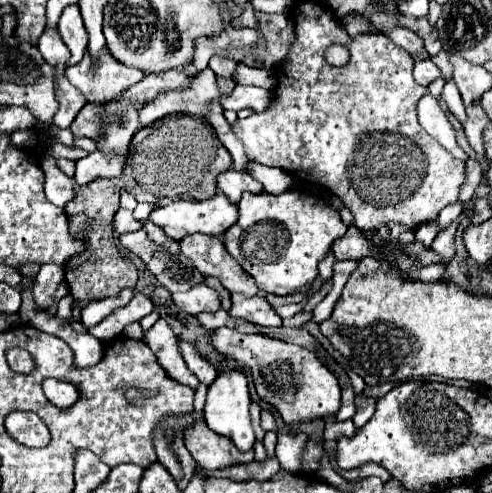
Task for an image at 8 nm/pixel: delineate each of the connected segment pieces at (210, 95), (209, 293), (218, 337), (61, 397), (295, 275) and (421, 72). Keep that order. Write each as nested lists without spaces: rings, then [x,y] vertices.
[[[205,69],[193,79],[193,85],[189,85],[189,89],[183,89],[181,93],[165,93],[153,105],[145,105],[139,113],[137,129],[149,127],[155,121],[161,121],[163,117],[173,113],[207,117],[211,103],[221,101],[221,91],[215,79],[215,73],[211,69]]]
[[[193,285],[189,291],[173,293],[173,303],[191,315],[197,315],[201,311],[213,311],[219,309],[219,297],[213,289],[205,285]]]
[[[219,327],[211,333],[211,345],[225,357],[239,363],[241,369],[249,369],[257,395],[279,411],[285,425],[295,427],[305,421],[325,419],[335,415],[341,407],[341,391],[331,371],[321,365],[315,353],[285,341],[277,341],[265,335],[245,335],[229,327]]]
[[[45,379],[43,391],[45,391],[47,399],[57,407],[71,407],[79,399],[79,391],[75,385],[57,381],[57,379]]]
[[[289,191],[281,195],[253,195],[243,193],[239,207],[239,221],[223,235],[229,255],[255,279],[257,287],[273,295],[289,295],[309,289],[317,279],[317,265],[331,249],[331,243],[347,233],[337,209],[327,201]]]
[[[415,59],[413,73],[415,73],[415,81],[426,87],[433,79],[437,79],[441,75],[439,67],[431,59]]]

